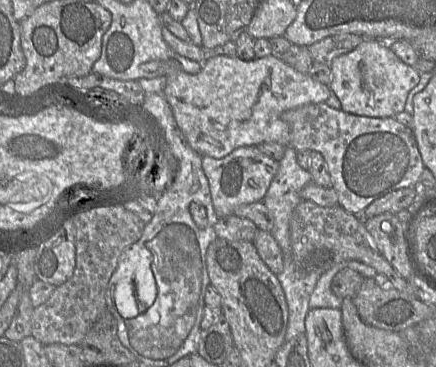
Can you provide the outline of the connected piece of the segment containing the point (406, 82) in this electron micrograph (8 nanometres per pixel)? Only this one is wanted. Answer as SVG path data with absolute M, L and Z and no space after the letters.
M365 39L352 51L333 59L331 91L341 103L341 110L350 114L375 118L394 117L405 109L409 92L419 83L419 71L403 62L389 47L389 41Z

